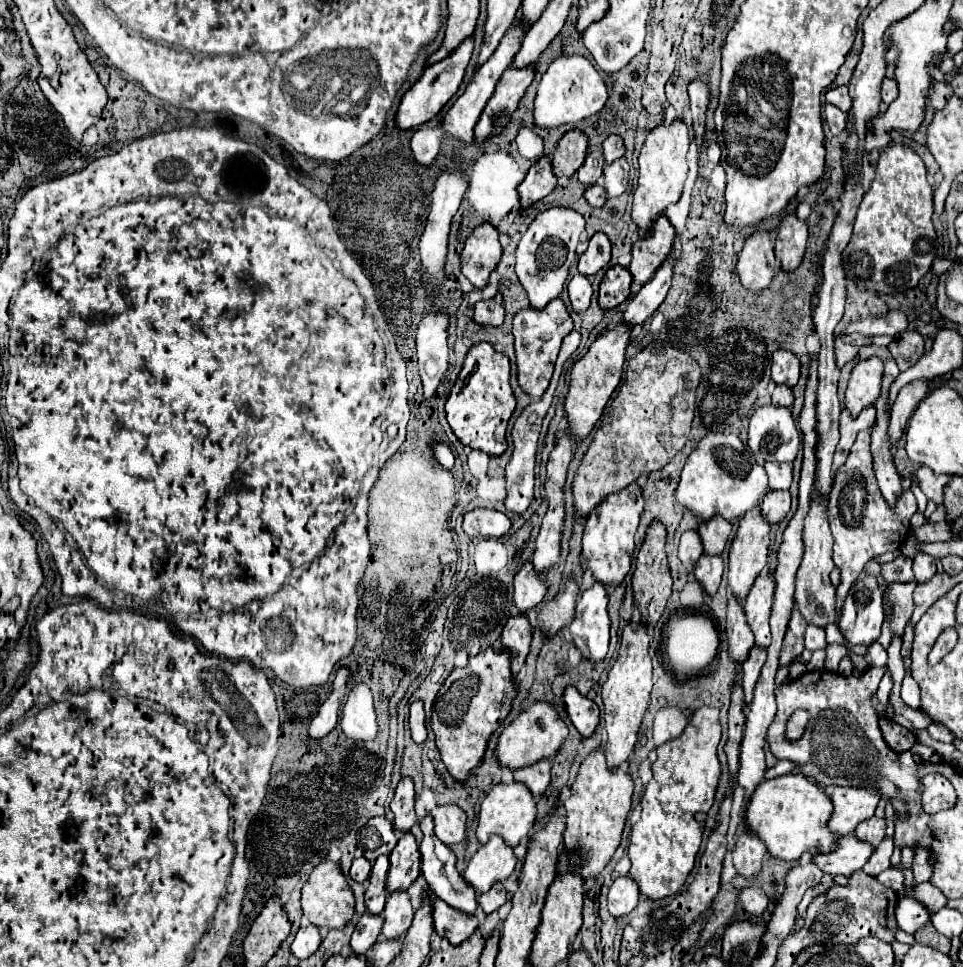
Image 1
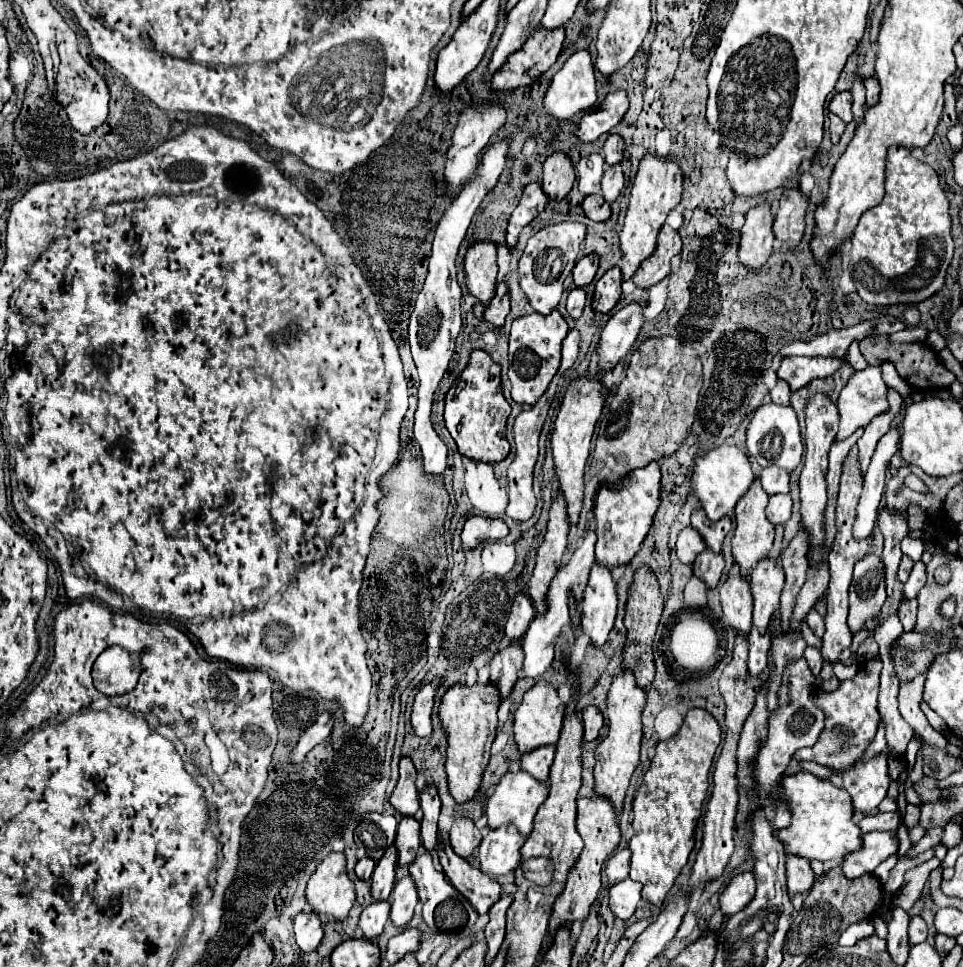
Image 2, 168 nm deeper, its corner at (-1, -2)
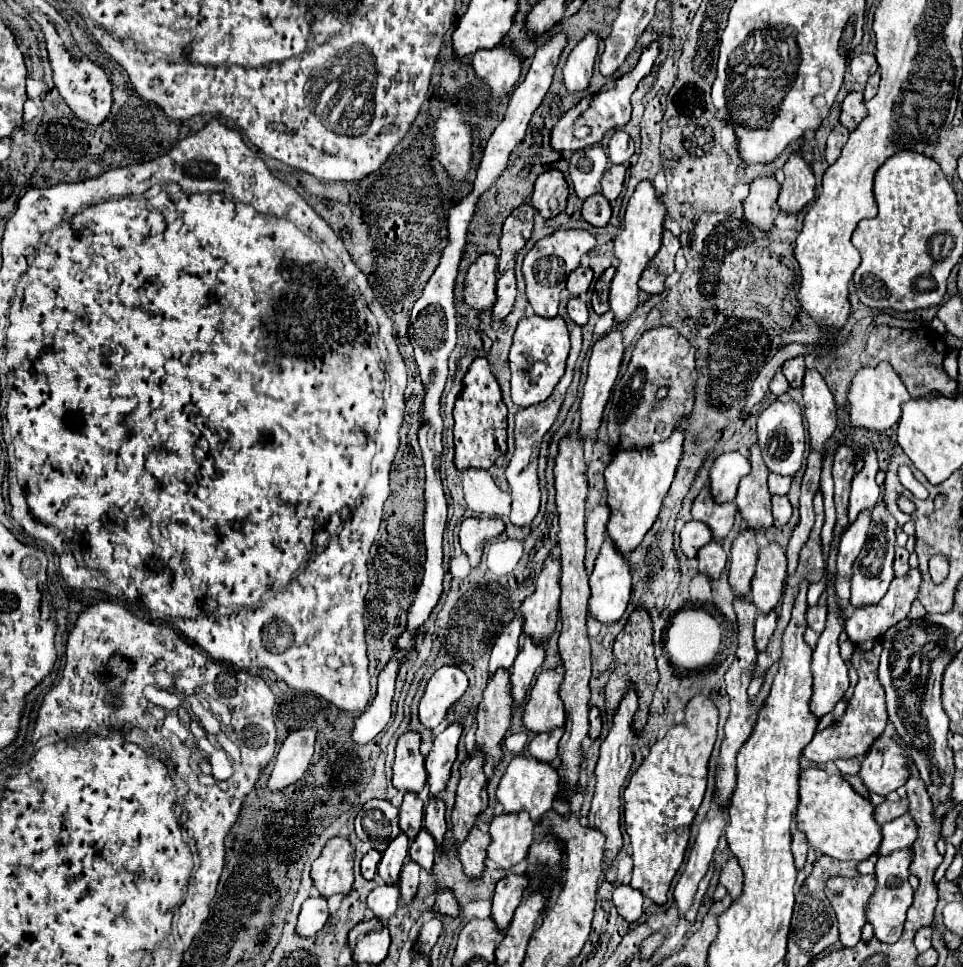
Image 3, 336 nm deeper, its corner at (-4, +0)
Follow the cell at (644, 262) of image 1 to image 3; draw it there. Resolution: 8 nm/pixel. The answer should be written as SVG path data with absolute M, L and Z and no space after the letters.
M668 229L662 237L662 247L654 255L654 259L646 265L638 287L646 293L662 293L664 291L664 279L674 271L674 257L680 251L680 241L676 235L672 235Z

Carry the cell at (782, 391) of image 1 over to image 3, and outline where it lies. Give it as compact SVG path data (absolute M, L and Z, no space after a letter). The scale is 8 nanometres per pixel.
M776 373L774 375L774 379L770 381L770 391L776 395L776 397L780 397L780 395L784 395L786 391L788 391L788 381L786 381L786 377L782 375L782 373Z

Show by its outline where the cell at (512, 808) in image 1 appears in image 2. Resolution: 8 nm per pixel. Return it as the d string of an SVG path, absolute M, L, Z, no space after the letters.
M523 769L521 771L507 771L501 781L497 783L495 787L495 793L489 797L489 803L487 803L487 817L489 817L489 827L499 827L499 825L505 825L505 823L511 823L515 825L521 835L529 835L533 831L533 819L535 819L535 813L539 809L539 805L547 799L547 785L533 779L529 773L525 773Z

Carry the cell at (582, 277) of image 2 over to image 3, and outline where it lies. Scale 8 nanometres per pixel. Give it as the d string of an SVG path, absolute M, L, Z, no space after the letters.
M578 267L578 269L574 269L568 275L568 285L566 285L566 289L570 291L570 295L578 297L578 295L586 293L588 287L590 287L590 283L592 283L592 273L594 271L590 267Z

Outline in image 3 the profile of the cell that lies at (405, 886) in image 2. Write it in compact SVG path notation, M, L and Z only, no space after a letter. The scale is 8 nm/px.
M408 861L402 867L400 879L398 879L398 889L400 889L400 899L402 903L408 903L414 899L418 891L418 875L420 875L420 865L414 861Z

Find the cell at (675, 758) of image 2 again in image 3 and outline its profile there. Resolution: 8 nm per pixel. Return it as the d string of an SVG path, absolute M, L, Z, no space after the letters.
M702 695L690 699L684 721L670 727L668 733L650 747L650 755L624 789L624 821L634 859L630 885L658 905L666 903L670 883L684 861L690 825L706 791L708 759L716 743L716 729L718 709L714 703Z

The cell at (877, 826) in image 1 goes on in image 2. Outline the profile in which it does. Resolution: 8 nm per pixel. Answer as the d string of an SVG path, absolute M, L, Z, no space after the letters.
M873 813L873 815L865 815L859 821L859 827L863 833L867 831L891 831L899 827L899 813Z

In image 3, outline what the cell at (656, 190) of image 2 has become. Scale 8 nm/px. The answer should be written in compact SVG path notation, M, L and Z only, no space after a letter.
M640 181L634 195L628 201L626 215L624 215L624 229L614 241L614 255L620 259L620 265L616 269L616 275L610 287L610 309L614 311L616 321L624 321L638 305L638 279L644 267L648 265L648 261L660 249L664 217L666 217L666 203L656 193L652 181Z

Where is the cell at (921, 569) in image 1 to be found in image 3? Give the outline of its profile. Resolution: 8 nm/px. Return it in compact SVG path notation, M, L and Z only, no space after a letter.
M910 569L904 577L894 577L888 593L878 605L868 605L862 609L854 609L846 621L846 633L852 643L874 641L882 637L886 629L906 619L910 613L912 601L918 597L920 587L920 571Z

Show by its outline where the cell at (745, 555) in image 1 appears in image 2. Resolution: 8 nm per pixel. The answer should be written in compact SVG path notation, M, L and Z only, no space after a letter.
M755 479L735 507L737 529L733 535L733 557L743 575L749 575L751 567L767 557L773 545L773 525L765 517L767 501L769 495L763 491L759 479Z

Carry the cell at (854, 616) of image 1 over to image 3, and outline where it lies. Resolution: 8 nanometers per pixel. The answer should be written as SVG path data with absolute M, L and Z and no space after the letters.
M880 501L874 509L872 509L872 525L868 529L868 541L864 543L864 549L860 551L858 559L854 561L854 573L852 573L852 597L850 597L850 605L854 609L860 609L860 605L872 605L876 601L880 601L884 597L884 593L888 591L890 581L894 579L894 569L892 569L892 561L894 561L894 545L896 545L896 521L894 517L886 511L884 503Z

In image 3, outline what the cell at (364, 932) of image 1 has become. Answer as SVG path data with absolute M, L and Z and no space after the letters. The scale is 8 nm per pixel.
M378 885L368 895L368 909L374 913L376 919L386 923L388 917L392 917L392 913L398 907L398 899L400 899L398 885Z

